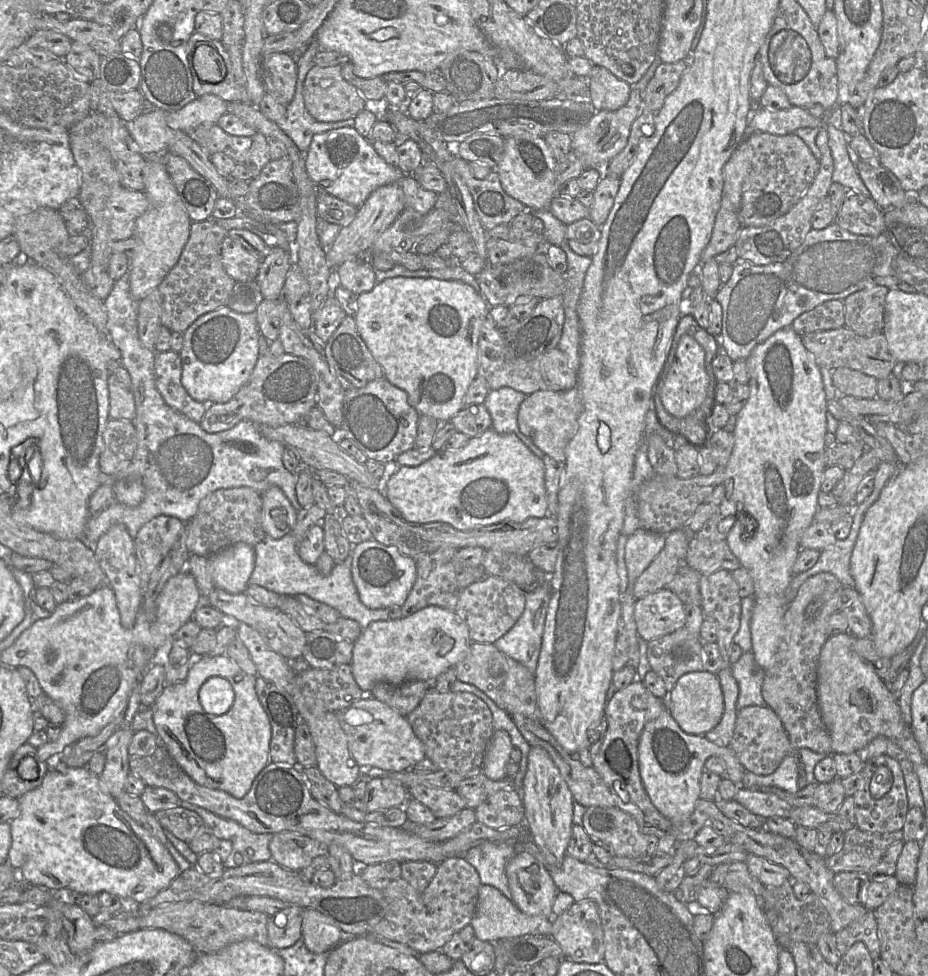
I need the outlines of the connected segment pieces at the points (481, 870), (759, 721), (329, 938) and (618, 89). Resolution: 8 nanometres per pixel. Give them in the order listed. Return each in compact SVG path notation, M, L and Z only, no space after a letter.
M483 842L462 856L477 870L482 884L494 886L512 900L505 868L515 855L514 842Z
M746 706L739 710L729 746L745 770L756 775L772 774L782 760L792 754L792 746L782 721L770 707Z
M304 908L301 939L312 953L332 950L344 940L342 931L321 912Z
M594 65L588 77L590 102L598 112L615 111L626 105L632 86L602 66Z

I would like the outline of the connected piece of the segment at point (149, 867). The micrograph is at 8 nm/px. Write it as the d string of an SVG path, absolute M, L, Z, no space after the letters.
M86 766L70 767L59 771L49 769L42 784L20 796L18 802L19 814L10 821L12 843L8 853L7 863L14 870L18 871L20 877L22 877L27 884L45 886L54 892L75 890L82 895L99 895L102 892L108 892L123 898L127 902L127 906L134 906L149 900L160 891L167 889L181 872L167 847L157 840L145 827L127 815L119 807L116 799L105 789L100 776L93 774Z

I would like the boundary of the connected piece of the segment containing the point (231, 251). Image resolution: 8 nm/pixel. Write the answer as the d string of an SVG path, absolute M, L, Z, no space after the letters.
M227 235L222 242L221 256L225 271L237 283L255 281L263 255L250 252Z

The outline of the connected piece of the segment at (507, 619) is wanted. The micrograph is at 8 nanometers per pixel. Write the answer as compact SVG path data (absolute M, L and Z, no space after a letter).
M485 575L461 590L455 612L466 623L472 642L494 643L506 634L524 611L526 592L514 582Z

